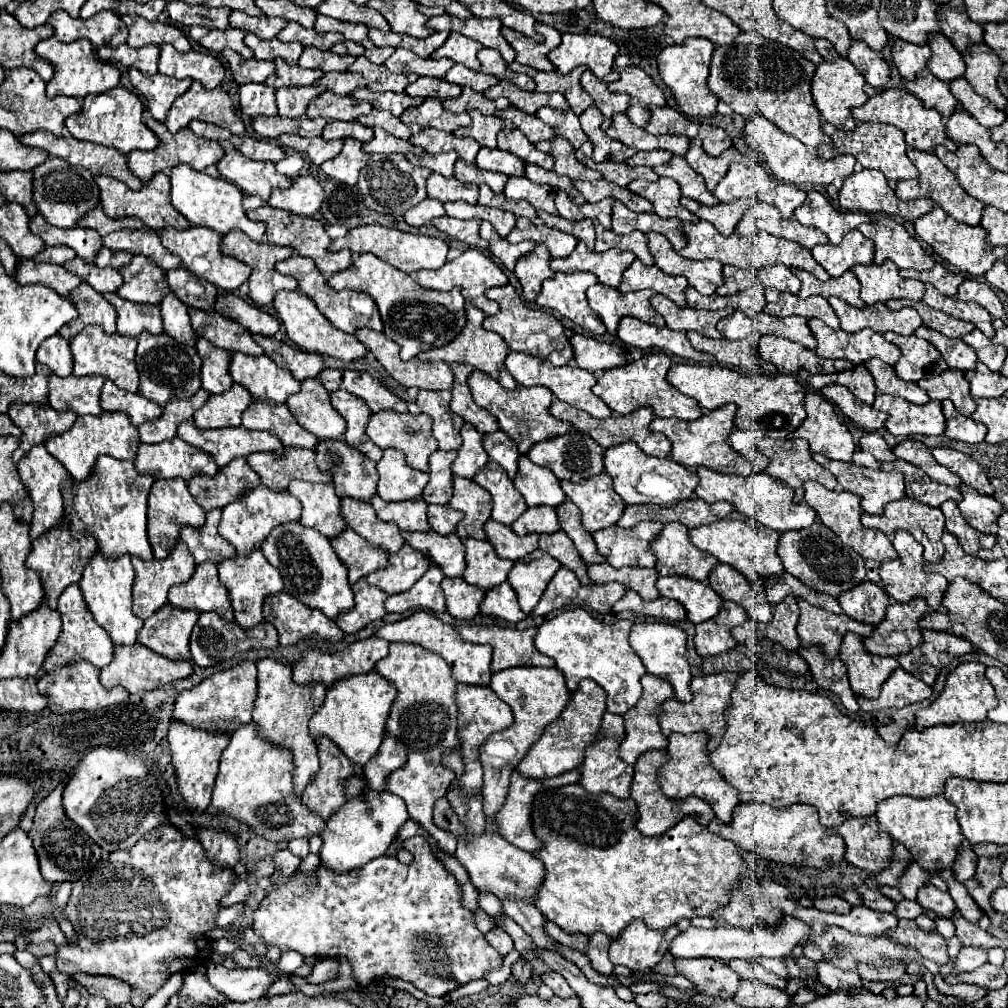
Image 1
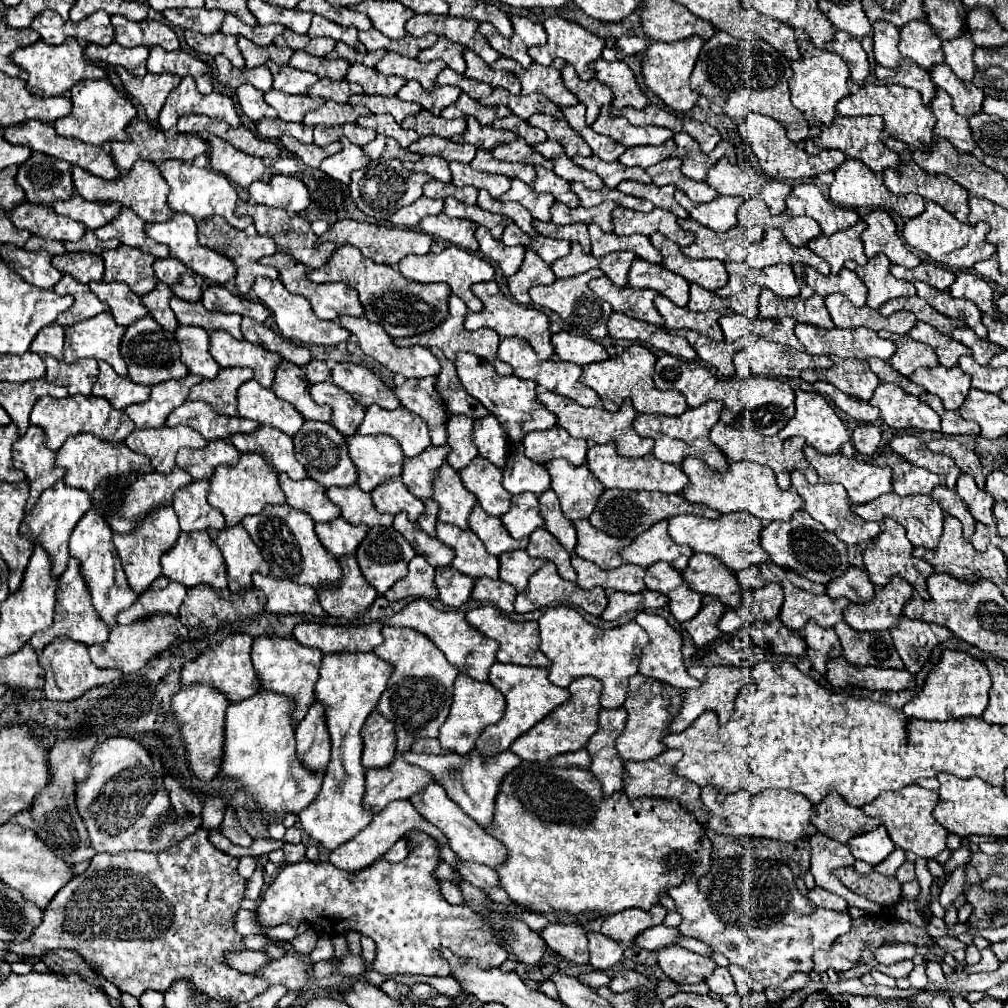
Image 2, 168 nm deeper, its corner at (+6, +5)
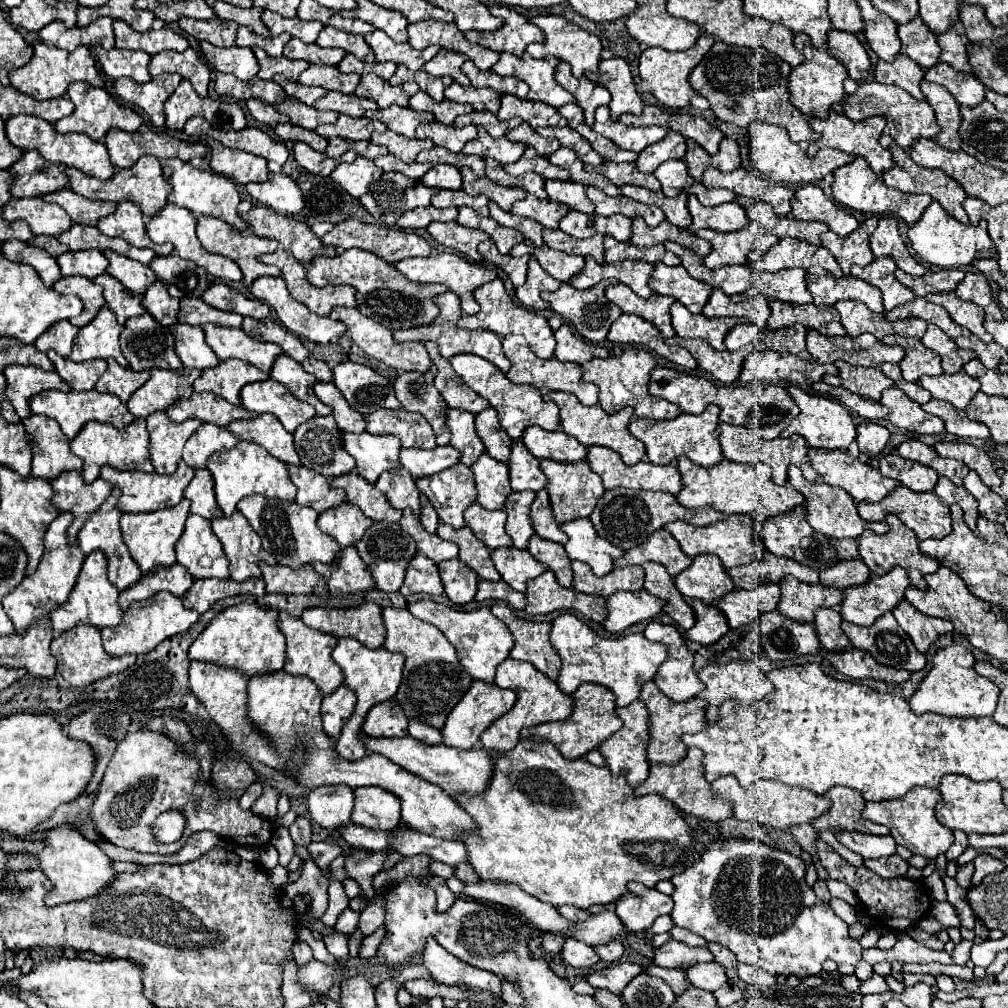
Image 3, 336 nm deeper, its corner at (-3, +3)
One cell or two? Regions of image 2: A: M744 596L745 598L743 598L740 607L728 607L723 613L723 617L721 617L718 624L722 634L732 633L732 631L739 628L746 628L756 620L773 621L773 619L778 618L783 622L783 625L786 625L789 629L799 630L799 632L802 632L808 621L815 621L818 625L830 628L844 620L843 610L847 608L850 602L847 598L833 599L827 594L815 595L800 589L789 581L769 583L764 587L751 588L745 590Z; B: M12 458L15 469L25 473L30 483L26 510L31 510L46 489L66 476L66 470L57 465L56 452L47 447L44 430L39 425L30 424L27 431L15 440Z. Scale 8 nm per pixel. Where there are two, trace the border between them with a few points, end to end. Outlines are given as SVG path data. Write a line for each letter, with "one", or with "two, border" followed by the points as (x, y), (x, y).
A: two, border (780, 583), (783, 599), (778, 610), (779, 617)
B: one

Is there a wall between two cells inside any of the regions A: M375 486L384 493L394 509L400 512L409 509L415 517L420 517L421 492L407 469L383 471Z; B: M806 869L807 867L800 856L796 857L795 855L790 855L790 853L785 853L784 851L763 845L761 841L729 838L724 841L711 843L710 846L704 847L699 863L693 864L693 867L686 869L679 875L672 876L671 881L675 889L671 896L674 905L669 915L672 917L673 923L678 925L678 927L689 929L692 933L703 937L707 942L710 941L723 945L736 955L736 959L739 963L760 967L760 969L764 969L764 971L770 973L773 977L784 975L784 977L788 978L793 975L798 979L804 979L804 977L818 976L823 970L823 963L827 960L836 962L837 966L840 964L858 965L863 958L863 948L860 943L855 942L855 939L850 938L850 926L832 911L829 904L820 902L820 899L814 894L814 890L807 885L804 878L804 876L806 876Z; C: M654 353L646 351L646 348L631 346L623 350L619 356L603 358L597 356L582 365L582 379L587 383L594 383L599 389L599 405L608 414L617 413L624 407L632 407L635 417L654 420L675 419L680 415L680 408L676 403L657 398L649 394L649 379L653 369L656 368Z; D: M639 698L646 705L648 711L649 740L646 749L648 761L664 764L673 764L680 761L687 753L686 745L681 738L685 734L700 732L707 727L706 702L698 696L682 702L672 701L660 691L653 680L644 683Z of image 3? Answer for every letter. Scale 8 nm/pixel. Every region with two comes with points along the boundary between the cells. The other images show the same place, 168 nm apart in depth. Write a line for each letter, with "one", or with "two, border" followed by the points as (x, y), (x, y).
A: one
B: one
C: one
D: one

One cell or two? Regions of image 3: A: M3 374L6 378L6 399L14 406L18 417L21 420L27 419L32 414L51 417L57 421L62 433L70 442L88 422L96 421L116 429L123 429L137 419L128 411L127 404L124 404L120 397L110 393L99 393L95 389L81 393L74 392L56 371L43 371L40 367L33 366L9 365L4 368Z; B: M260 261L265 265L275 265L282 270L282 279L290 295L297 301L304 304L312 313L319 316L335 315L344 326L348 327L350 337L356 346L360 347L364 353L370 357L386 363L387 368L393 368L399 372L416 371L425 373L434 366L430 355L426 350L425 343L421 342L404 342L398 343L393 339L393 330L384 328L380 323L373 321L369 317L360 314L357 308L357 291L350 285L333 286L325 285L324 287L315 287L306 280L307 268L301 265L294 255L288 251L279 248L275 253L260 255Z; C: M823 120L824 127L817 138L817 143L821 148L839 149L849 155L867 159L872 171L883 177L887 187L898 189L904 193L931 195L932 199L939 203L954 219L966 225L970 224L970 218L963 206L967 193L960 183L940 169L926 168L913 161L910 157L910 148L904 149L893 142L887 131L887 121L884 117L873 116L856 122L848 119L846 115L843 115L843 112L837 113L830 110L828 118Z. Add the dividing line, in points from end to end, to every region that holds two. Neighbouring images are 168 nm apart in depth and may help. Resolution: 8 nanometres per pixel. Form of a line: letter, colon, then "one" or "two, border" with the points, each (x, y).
A: two, border (70, 390), (64, 392), (49, 389), (38, 392), (30, 400), (30, 410), (33, 413)
B: two, border (356, 308), (338, 306), (333, 311), (334, 314)
C: two, border (886, 131), (879, 137), (878, 141), (889, 152), (895, 164), (881, 175)

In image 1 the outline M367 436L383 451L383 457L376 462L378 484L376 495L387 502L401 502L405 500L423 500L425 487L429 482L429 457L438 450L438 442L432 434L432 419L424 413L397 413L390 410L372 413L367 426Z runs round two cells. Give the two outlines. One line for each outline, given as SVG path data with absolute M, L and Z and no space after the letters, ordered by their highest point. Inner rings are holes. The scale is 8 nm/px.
M390 410L372 413L367 426L367 436L381 450L395 449L405 457L406 465L429 473L429 457L438 450L438 442L432 434L432 419L424 413L397 413Z
M395 449L383 451L383 457L376 462L378 484L376 495L387 502L423 500L429 473L406 465L405 457Z

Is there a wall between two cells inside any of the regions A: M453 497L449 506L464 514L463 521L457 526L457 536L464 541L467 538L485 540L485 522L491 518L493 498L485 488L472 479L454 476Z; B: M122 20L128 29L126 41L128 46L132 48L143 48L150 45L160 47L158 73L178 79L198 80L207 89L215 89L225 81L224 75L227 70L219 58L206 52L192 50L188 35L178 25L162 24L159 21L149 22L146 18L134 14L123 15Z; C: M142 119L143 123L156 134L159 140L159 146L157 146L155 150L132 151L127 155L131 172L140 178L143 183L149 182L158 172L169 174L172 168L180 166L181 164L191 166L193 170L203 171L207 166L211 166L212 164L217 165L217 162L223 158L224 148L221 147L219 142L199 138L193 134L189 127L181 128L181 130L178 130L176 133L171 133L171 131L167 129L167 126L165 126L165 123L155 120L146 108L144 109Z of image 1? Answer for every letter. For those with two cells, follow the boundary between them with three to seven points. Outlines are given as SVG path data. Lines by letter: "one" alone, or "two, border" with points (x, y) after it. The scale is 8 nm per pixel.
A: one
B: two, border (160, 47), (164, 43), (169, 42), (180, 51), (191, 50)
C: one

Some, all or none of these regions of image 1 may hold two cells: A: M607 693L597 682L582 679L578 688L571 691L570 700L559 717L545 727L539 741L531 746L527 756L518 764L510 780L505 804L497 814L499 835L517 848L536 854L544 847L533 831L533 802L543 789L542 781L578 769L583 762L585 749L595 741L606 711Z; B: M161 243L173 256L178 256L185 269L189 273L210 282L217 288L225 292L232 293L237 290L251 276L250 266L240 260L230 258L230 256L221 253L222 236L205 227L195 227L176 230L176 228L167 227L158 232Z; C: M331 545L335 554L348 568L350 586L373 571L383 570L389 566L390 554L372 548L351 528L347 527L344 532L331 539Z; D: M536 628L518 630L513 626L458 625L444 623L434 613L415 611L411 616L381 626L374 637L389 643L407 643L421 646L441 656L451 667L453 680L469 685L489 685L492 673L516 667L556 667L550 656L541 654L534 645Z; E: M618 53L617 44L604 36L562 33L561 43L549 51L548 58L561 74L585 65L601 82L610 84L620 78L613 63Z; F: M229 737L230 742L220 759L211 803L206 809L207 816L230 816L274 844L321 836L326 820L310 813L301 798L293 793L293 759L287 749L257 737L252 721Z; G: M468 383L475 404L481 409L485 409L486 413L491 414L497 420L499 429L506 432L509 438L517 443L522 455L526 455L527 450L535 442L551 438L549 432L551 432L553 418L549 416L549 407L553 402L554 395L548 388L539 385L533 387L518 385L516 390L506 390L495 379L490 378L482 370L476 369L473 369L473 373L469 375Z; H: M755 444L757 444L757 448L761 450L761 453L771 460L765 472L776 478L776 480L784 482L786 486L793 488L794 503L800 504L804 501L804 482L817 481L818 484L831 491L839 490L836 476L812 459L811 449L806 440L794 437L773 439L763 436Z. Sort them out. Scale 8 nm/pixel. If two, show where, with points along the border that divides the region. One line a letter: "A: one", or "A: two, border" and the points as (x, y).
A: two, border (516, 770), (521, 776), (541, 781)
B: one
C: one
D: two, border (456, 627), (457, 634), (463, 639), (483, 643), (489, 647), (489, 668), (492, 672)
E: one
F: one
G: one
H: one

